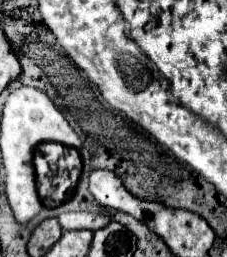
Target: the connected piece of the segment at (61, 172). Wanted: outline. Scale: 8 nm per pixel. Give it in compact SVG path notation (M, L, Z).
M39 143L33 153L33 165L43 207L57 207L75 195L83 171L83 161L75 147Z

